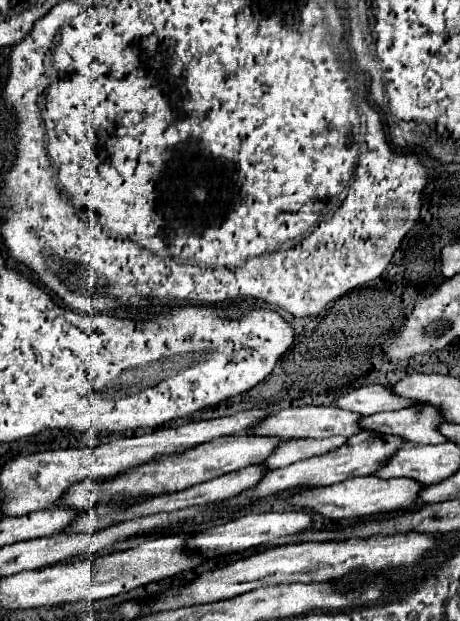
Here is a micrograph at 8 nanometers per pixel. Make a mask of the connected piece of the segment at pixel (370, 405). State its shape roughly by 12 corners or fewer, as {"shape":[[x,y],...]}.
{"shape":[[382,384],[356,388],[336,406],[362,416],[400,410],[412,400]]}

